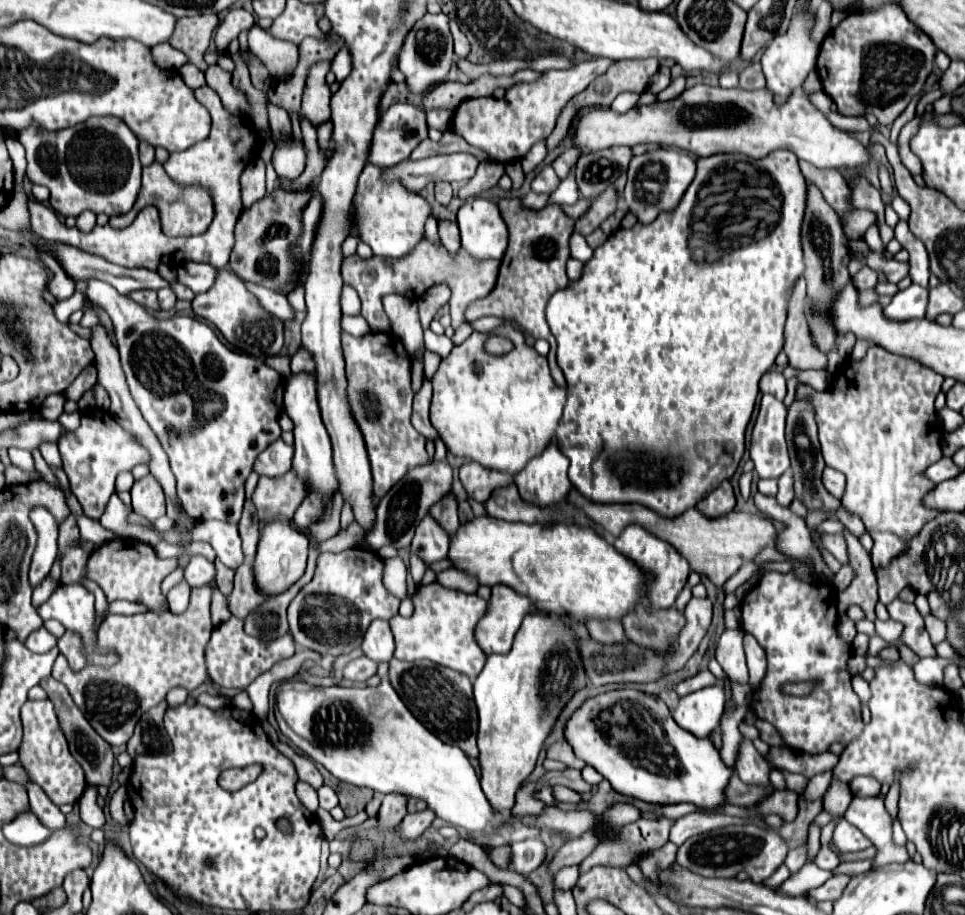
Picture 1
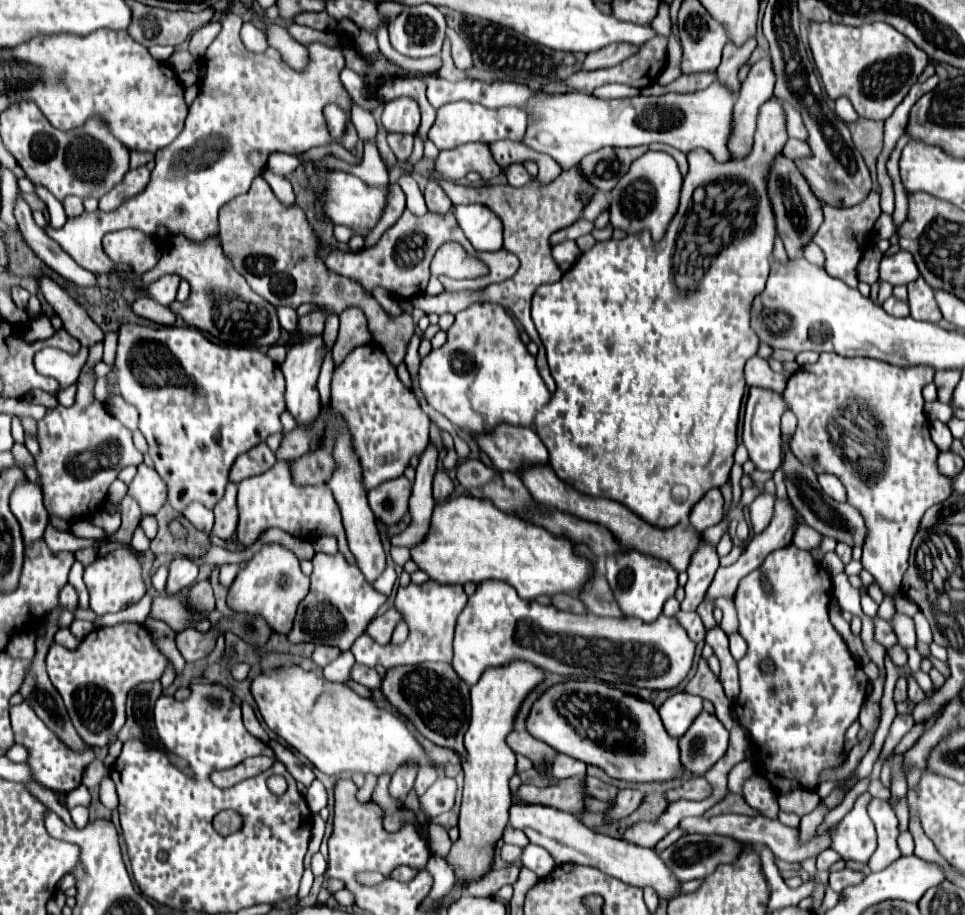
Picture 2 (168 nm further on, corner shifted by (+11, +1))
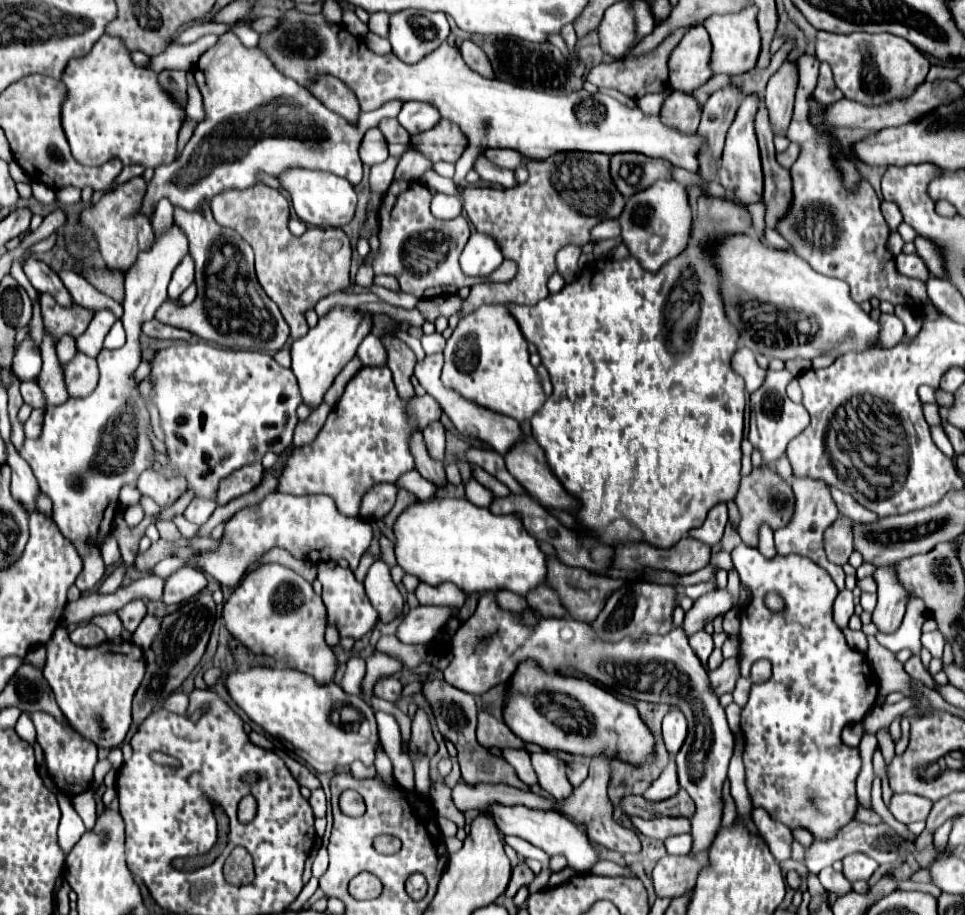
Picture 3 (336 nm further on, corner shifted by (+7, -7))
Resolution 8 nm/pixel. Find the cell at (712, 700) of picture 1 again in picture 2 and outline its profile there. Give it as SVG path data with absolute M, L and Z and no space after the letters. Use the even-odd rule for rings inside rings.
M688 693L670 695L658 709L664 727L672 737L684 735L684 731L688 731L688 727L694 723L700 711L702 711L702 697Z

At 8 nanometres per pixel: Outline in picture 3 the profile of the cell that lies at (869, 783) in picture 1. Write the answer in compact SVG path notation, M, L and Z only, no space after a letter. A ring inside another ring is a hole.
M894 795L890 805L890 813L900 821L900 823L912 823L912 821L926 821L928 811L932 809L932 801L920 797L920 795Z

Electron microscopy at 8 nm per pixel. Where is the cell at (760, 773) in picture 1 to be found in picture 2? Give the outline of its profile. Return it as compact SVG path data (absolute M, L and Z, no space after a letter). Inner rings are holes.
M754 775L754 777L746 779L742 793L744 793L746 803L750 807L758 809L764 817L776 817L776 813L778 813L776 793L762 775Z

